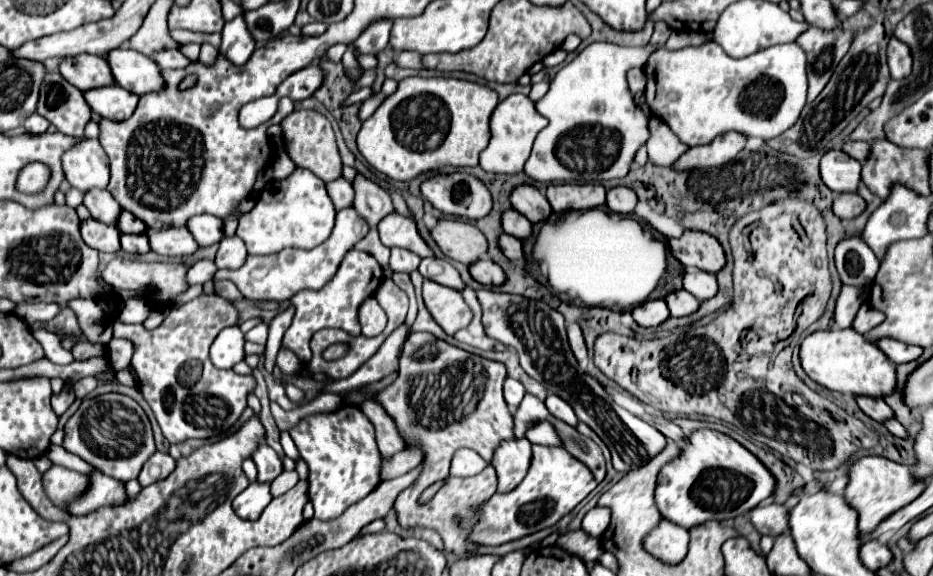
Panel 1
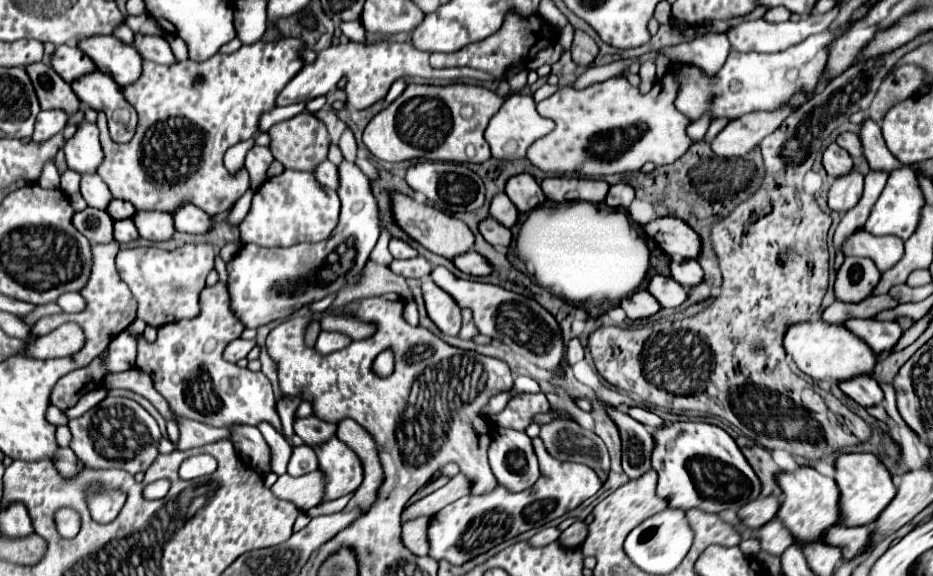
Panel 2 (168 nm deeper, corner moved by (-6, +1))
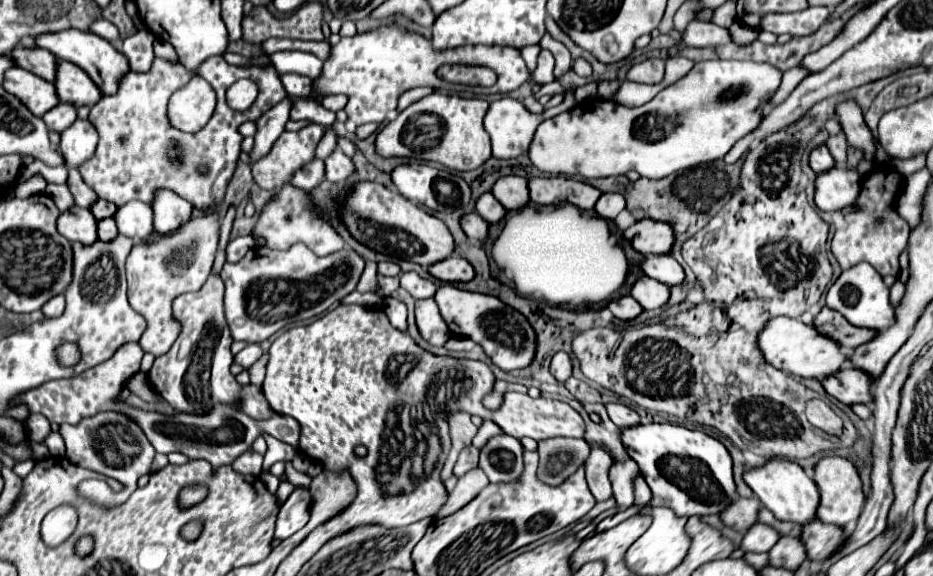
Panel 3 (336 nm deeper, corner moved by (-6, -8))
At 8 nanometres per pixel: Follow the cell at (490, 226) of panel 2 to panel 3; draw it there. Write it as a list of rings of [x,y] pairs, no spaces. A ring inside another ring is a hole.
[[[476,213],[462,217],[462,229],[468,235],[468,239],[472,239],[472,241],[484,243],[488,239],[488,223]]]

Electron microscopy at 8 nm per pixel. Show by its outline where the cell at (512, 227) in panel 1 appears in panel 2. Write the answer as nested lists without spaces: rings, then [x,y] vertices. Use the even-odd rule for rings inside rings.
[[[500,192],[500,194],[496,194],[494,198],[492,198],[492,202],[490,202],[490,216],[492,218],[496,218],[500,224],[504,224],[504,226],[512,226],[512,224],[516,224],[516,220],[518,220],[518,210],[516,210],[516,206],[510,202],[510,198],[504,194],[504,192]]]

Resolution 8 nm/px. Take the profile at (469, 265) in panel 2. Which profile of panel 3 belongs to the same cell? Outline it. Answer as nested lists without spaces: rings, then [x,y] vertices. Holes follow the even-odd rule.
[[[452,255],[450,259],[444,259],[440,263],[434,263],[430,267],[430,273],[440,279],[440,281],[448,281],[448,283],[458,283],[458,281],[470,281],[474,279],[474,267],[470,267],[470,263],[462,257]]]

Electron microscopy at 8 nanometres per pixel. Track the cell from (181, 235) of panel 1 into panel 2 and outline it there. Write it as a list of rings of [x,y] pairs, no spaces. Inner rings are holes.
[[[136,210],[132,222],[136,224],[138,234],[146,240],[168,240],[174,234],[174,222],[168,212]]]

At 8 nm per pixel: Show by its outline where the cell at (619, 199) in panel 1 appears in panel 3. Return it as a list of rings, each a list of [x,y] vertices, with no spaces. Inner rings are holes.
[[[604,193],[594,207],[594,211],[604,219],[616,219],[622,209],[626,209],[626,199],[620,193]]]

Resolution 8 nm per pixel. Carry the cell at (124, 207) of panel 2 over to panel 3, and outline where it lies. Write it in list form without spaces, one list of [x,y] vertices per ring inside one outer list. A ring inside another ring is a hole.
[[[98,199],[94,205],[92,205],[92,215],[100,221],[100,219],[108,219],[108,217],[114,217],[114,211],[118,211],[118,207],[114,203],[108,203],[104,199]]]

